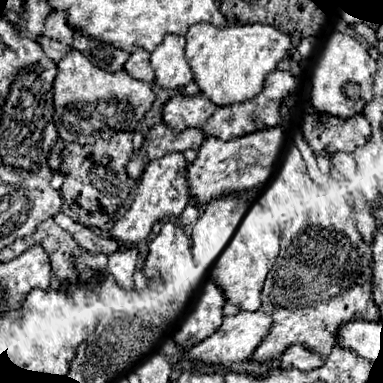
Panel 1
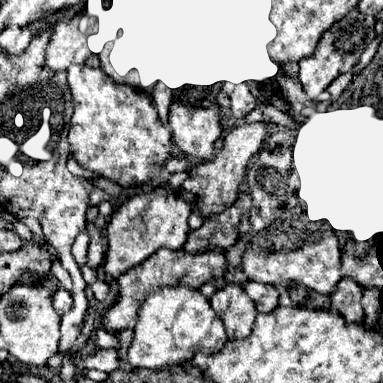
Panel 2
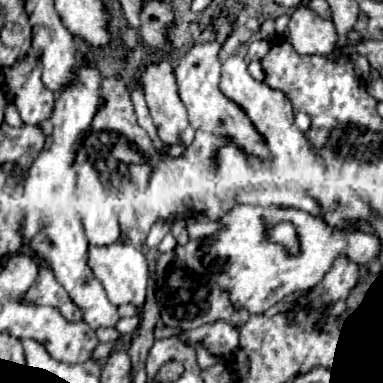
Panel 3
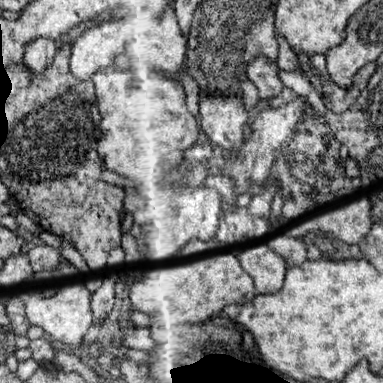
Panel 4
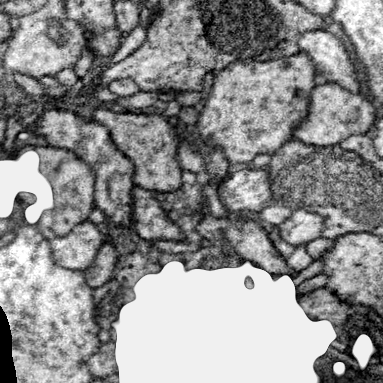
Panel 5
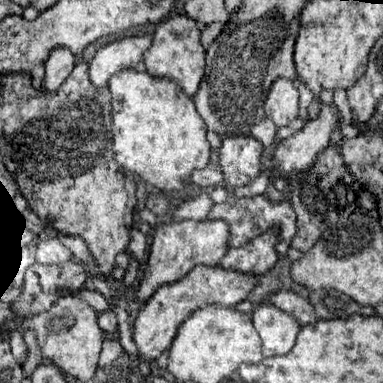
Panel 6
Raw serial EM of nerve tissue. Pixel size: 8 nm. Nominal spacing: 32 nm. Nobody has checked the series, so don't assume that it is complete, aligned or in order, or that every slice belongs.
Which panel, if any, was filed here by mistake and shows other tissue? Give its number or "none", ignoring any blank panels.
3

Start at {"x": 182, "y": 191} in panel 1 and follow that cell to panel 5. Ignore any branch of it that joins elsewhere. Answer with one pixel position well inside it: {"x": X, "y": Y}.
{"x": 250, "y": 240}

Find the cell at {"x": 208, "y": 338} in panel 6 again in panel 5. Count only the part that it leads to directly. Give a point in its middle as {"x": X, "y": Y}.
{"x": 58, "y": 188}

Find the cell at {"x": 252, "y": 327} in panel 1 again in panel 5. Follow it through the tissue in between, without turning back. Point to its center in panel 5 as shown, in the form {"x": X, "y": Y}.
{"x": 331, "y": 62}

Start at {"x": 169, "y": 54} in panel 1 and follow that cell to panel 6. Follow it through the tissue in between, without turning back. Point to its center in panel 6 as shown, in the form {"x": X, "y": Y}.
{"x": 279, "y": 329}

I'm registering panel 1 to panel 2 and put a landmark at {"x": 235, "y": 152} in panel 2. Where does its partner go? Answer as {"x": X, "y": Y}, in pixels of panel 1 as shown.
{"x": 141, "y": 219}

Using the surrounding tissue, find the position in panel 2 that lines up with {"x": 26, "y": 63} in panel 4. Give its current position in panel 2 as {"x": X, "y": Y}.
{"x": 0, "y": 53}

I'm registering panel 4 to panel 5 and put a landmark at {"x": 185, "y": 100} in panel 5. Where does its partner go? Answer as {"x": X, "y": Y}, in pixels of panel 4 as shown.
{"x": 135, "y": 200}

